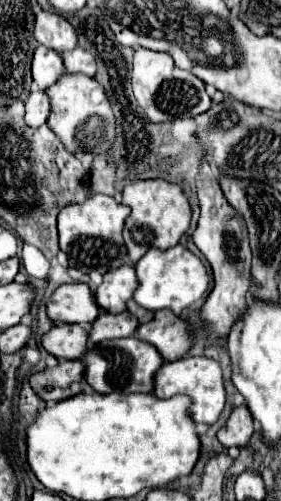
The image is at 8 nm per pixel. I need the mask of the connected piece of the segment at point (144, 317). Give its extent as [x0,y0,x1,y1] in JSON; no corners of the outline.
[127,300,153,324]

